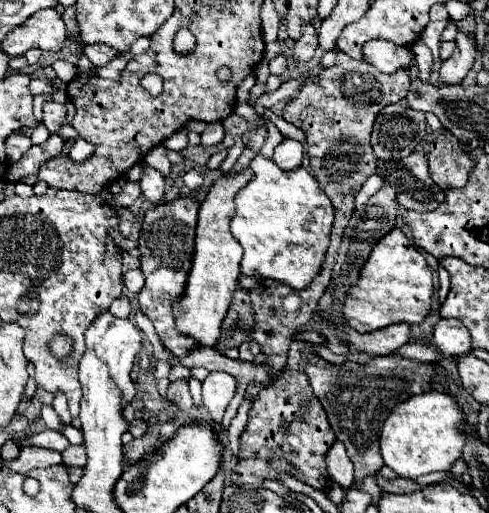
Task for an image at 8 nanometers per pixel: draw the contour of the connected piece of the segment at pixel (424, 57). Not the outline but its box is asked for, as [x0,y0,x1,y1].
[411,40,433,82]

